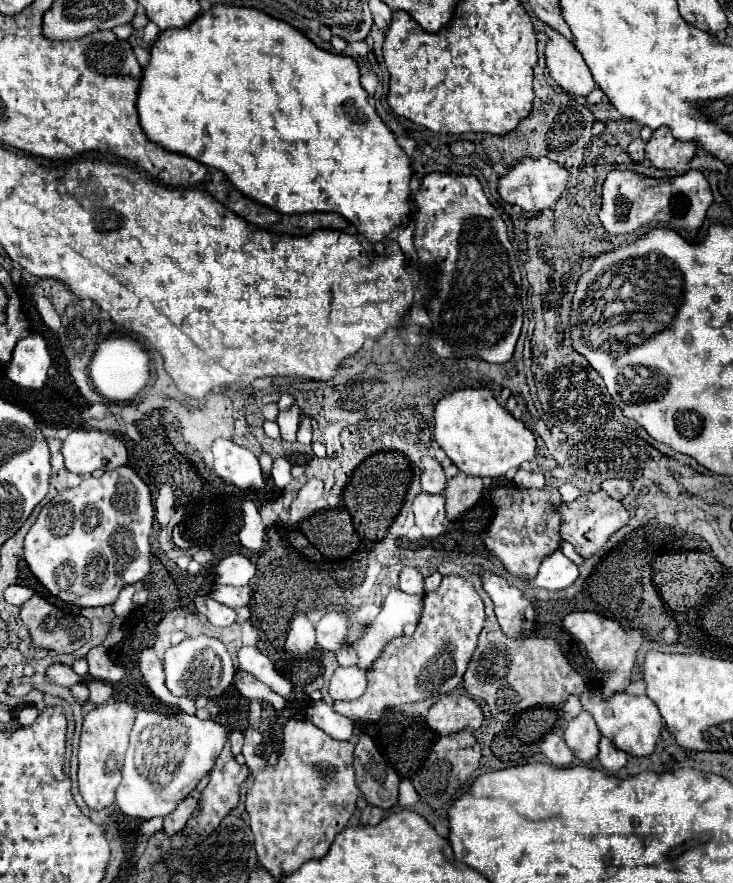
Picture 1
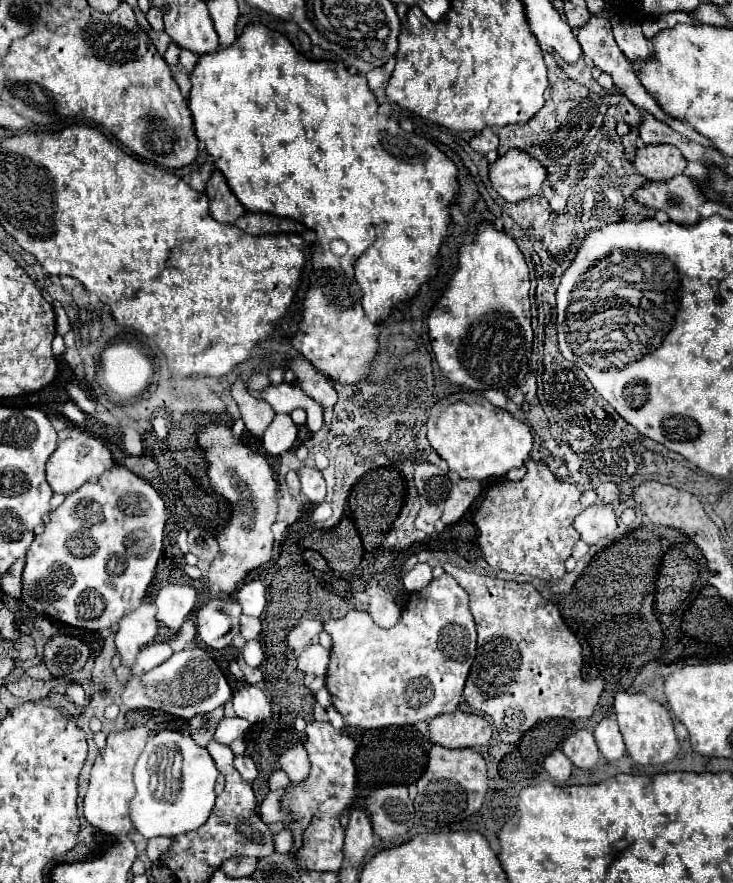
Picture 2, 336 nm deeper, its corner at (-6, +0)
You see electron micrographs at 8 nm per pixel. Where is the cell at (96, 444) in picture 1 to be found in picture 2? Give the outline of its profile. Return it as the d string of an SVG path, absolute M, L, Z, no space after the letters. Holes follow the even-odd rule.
M78 433L74 437L58 443L56 451L50 455L50 459L46 463L46 479L54 493L68 495L68 493L74 493L78 487L82 487L84 483L88 483L92 477L100 477L112 465L114 465L112 453L108 451L108 447L104 443L100 443L98 439L94 439L88 433Z

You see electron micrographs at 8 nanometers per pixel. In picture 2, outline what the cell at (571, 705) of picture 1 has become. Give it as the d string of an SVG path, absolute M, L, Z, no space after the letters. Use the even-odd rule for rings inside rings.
M602 719L594 729L594 737L604 759L614 761L624 755L626 747L622 741L622 733L618 729L618 723L614 719Z

